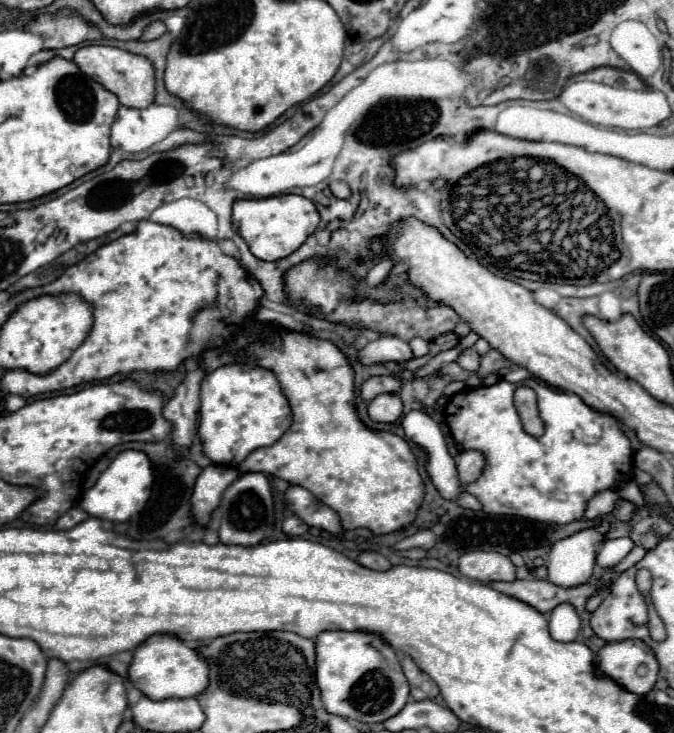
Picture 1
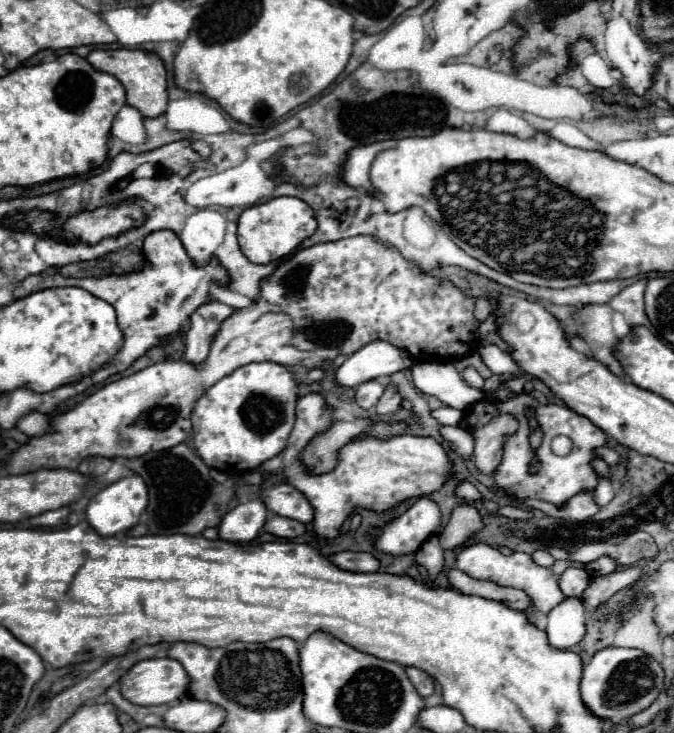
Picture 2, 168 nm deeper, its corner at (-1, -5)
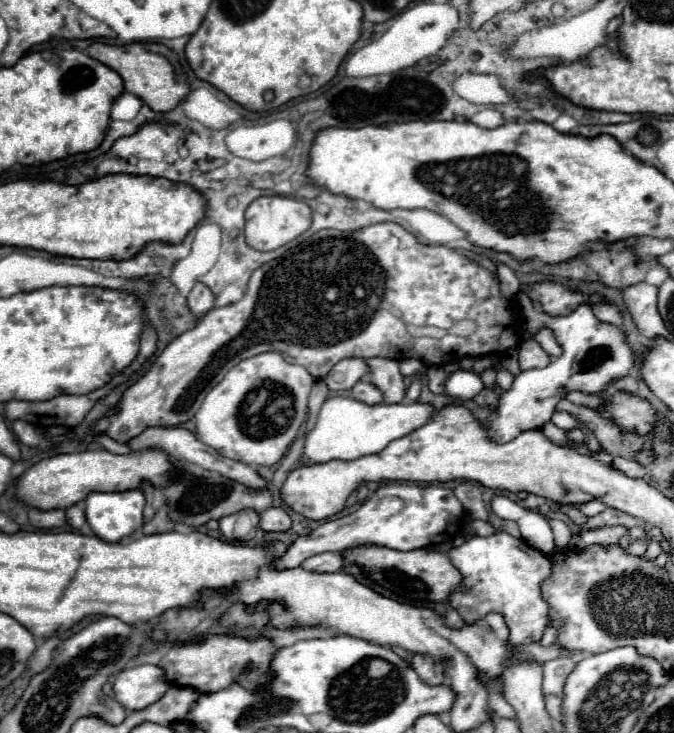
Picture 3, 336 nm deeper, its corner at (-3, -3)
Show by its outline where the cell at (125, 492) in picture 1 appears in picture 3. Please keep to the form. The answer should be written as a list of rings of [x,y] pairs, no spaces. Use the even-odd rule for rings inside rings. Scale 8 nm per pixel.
[[[141,490],[91,492],[85,504],[87,524],[103,542],[119,542],[143,526],[145,496]]]

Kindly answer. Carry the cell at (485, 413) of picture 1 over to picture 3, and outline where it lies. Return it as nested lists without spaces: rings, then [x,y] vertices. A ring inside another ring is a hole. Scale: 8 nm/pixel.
[[[551,422],[543,426],[543,434],[545,434],[551,442],[555,442],[555,444],[561,444],[561,446],[571,446],[571,442],[569,442],[569,440],[567,440],[567,436],[565,436],[565,432],[563,432],[561,428],[553,426]]]

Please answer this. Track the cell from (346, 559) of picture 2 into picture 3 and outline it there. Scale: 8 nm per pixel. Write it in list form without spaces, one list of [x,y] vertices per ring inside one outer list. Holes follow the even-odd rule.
[[[323,552],[319,556],[311,556],[303,560],[301,568],[307,572],[319,572],[319,574],[329,574],[329,572],[339,572],[343,568],[343,556],[339,552]]]

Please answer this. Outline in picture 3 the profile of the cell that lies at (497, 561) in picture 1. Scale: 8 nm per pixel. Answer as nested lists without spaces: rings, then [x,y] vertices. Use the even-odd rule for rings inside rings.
[[[507,532],[493,536],[473,536],[449,550],[453,566],[461,572],[461,588],[449,595],[449,604],[467,624],[475,624],[489,612],[505,618],[509,646],[539,642],[547,628],[547,602],[541,598],[541,582],[551,574],[551,560],[541,550]]]

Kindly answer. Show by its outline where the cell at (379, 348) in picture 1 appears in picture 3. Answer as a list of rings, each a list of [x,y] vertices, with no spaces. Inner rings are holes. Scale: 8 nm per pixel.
[[[345,358],[339,364],[331,368],[331,372],[325,376],[325,384],[333,392],[349,390],[353,388],[365,374],[369,372],[369,366],[363,358]]]

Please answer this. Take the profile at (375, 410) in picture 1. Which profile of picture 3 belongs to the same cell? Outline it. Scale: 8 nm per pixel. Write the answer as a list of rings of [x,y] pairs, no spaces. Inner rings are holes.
[[[367,358],[365,360],[369,364],[369,376],[371,382],[383,392],[385,396],[385,404],[397,404],[405,398],[405,384],[403,384],[403,376],[399,372],[399,364],[391,358]]]

